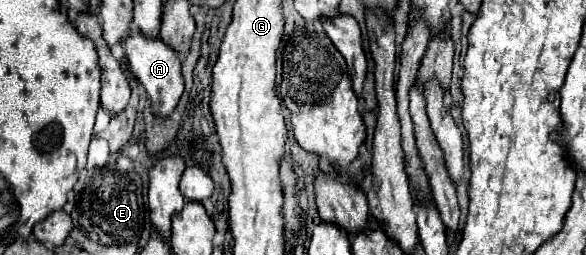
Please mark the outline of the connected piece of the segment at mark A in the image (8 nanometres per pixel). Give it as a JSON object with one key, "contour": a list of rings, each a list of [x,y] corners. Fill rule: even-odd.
{"contour":[[[134,31],[126,43],[126,55],[128,55],[128,61],[130,61],[130,67],[132,67],[132,73],[136,75],[136,79],[142,83],[142,87],[146,89],[148,93],[148,99],[150,99],[150,109],[154,115],[158,117],[170,117],[184,93],[184,79],[182,79],[182,71],[180,71],[180,57],[168,47],[168,45],[162,45],[160,39],[152,41],[144,35],[140,35],[138,31]]]}

